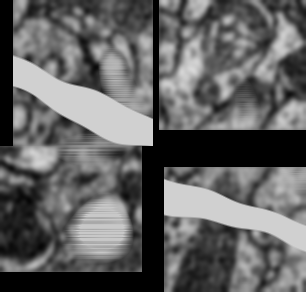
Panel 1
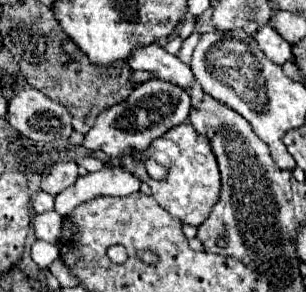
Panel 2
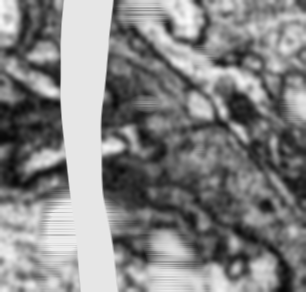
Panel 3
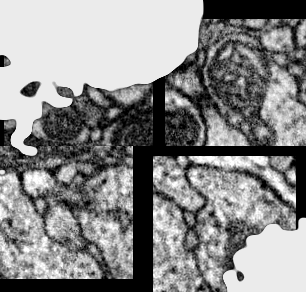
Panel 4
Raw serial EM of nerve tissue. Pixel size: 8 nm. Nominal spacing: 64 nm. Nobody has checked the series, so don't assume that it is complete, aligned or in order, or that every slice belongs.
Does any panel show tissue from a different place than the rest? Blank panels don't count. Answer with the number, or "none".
3

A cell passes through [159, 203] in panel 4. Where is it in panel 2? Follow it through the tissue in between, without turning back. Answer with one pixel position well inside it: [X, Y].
[135, 291]

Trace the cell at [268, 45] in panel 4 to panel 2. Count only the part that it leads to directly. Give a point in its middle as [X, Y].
[276, 48]

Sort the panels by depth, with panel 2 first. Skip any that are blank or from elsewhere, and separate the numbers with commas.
2, 1, 4

